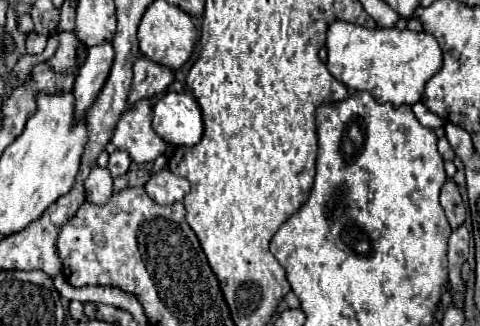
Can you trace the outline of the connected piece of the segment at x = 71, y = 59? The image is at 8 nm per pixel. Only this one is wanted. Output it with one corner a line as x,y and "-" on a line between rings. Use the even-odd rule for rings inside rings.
62,33
60,35
60,47
58,47
56,55
50,59
52,69
58,73
76,69
80,65
80,59
76,57
78,45
80,45
80,41
74,37
74,33

